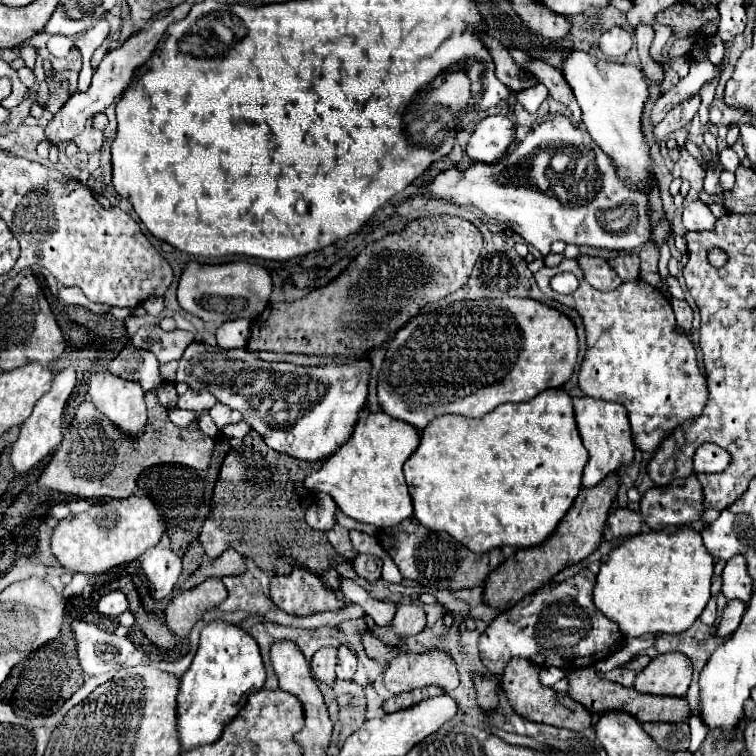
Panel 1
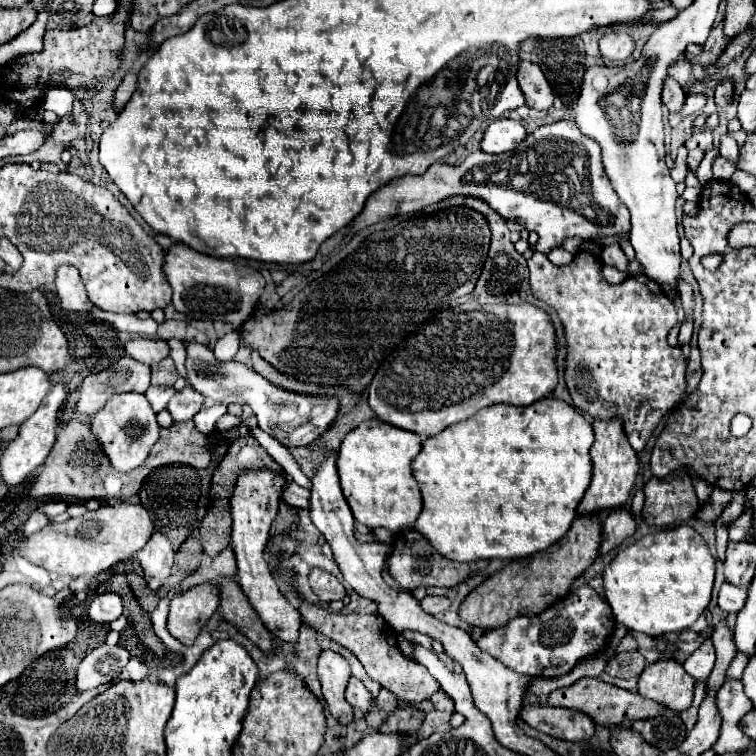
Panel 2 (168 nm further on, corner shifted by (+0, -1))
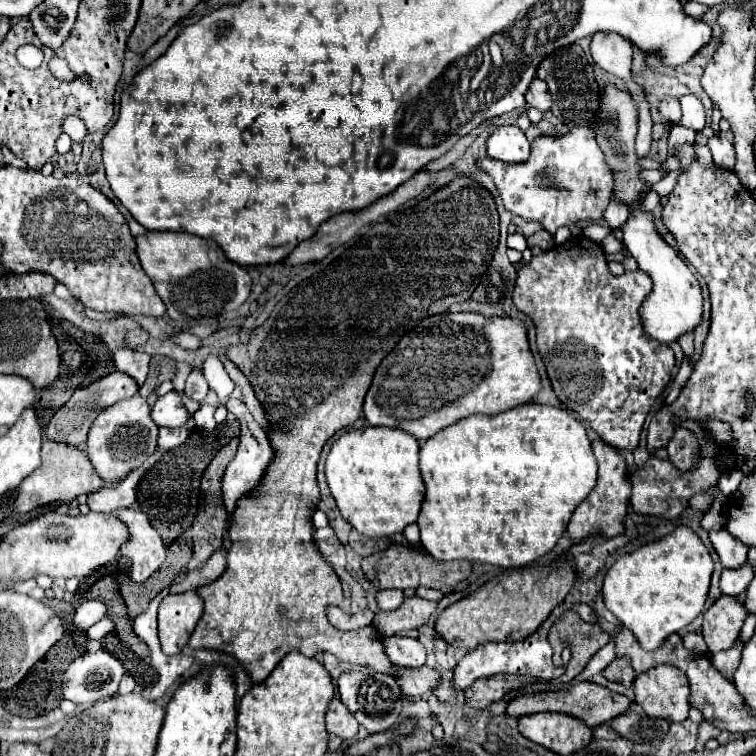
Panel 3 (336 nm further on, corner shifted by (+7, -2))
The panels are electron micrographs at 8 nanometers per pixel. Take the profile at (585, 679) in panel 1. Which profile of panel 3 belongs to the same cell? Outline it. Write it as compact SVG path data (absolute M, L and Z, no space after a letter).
M582 681L582 683L576 683L576 685L572 685L568 689L560 689L560 691L542 691L542 693L534 693L534 695L528 695L528 693L518 695L518 697L508 701L506 715L522 717L522 715L532 715L532 713L542 713L542 711L556 711L556 713L574 715L574 717L582 719L588 727L594 727L594 725L602 725L602 723L612 721L616 715L624 713L630 705L632 703L628 701L628 697L614 693L606 687L600 687L596 683Z

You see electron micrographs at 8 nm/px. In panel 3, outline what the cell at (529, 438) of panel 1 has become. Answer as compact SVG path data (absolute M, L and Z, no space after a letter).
M538 403L520 405L520 407L514 407L502 415L494 415L494 417L466 417L466 419L446 427L446 431L440 431L438 435L430 437L426 443L420 445L420 469L422 469L422 479L426 483L426 497L422 503L420 517L418 517L422 545L438 561L466 559L466 561L488 563L488 565L498 565L498 567L524 567L544 555L548 555L554 549L554 545L558 543L558 539L562 537L562 533L566 531L566 525L568 525L574 509L590 495L590 491L594 489L596 479L598 479L596 459L592 455L590 439L586 435L584 425L564 409L550 407L550 405L538 405Z

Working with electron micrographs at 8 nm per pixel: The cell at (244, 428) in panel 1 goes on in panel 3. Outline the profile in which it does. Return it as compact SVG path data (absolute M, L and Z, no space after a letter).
M358 427L348 433L344 433L330 449L328 461L326 461L326 479L328 479L328 489L338 505L340 515L360 533L370 539L378 537L392 537L404 531L406 525L416 523L420 505L424 501L424 481L420 473L420 463L418 463L418 451L420 443L416 437L406 435L402 431L394 431L390 427Z

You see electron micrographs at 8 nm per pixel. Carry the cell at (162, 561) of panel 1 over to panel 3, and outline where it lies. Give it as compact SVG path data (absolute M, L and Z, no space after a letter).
M122 507L114 511L114 517L128 527L130 535L120 547L120 553L132 563L130 577L142 583L162 565L162 561L166 559L166 547L142 509Z

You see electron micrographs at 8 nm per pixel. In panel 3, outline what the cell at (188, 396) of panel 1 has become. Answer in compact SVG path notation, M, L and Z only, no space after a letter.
M170 391L156 399L156 403L152 405L150 417L158 427L182 427L190 415L182 403L180 393Z

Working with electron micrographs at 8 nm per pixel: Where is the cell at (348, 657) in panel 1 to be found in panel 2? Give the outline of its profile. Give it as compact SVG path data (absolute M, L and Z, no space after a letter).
M353 674L349 676L349 682L347 682L347 690L345 690L345 698L347 702L361 710L361 712L369 712L373 708L373 698L369 696L369 692L365 690L365 686L361 684L361 680L357 680Z

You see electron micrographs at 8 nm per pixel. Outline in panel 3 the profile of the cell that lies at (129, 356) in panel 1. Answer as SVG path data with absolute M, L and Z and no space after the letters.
M118 371L94 381L90 387L76 389L74 395L70 397L70 401L54 413L54 417L50 419L50 423L44 429L46 431L44 437L50 441L58 441L58 443L70 443L70 445L82 449L86 443L86 433L90 429L90 423L94 421L94 415L98 411L102 411L104 407L110 407L122 399L130 399L132 395L136 395L136 391L138 391L138 385L134 383L134 379L130 379L128 375L122 375Z

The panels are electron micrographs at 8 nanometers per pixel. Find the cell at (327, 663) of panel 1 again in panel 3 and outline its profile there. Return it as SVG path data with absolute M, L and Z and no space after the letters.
M338 697L330 703L330 709L326 713L326 725L328 733L334 733L344 741L352 741L358 733L358 721L350 715L350 711L346 711L346 707L342 707L342 701Z

